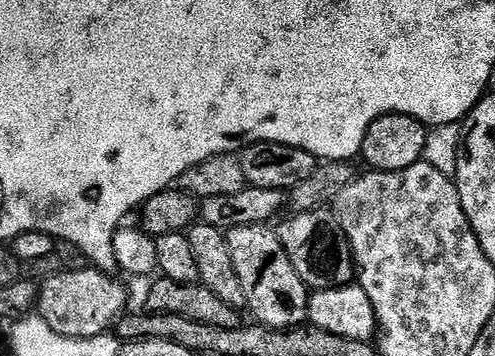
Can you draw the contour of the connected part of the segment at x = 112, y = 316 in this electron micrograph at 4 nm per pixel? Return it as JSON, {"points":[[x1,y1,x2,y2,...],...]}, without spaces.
{"points":[[95,267,82,271,63,271,39,282,38,316,50,323,58,335,74,339,90,339,109,332,125,316,128,293,124,285,110,273,101,273]]}

